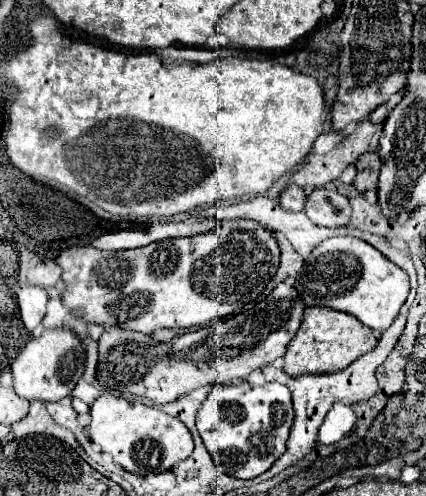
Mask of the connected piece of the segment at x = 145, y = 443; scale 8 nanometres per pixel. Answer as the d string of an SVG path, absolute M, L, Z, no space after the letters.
M102 394L90 406L90 440L110 454L116 464L134 474L154 474L172 470L178 462L186 460L194 450L194 440L188 428L174 416L160 412L158 408L146 406L138 400L116 398Z

